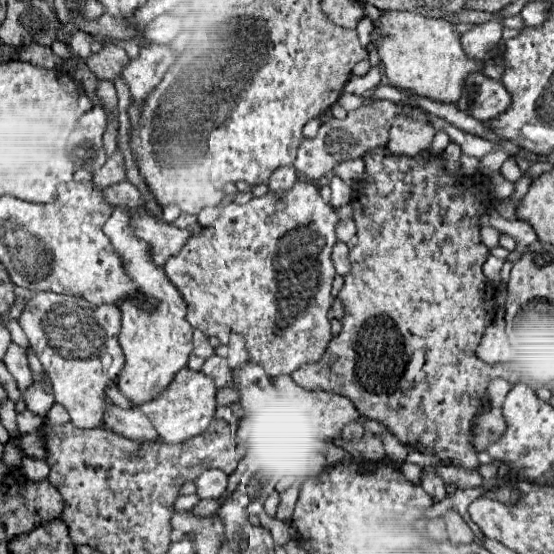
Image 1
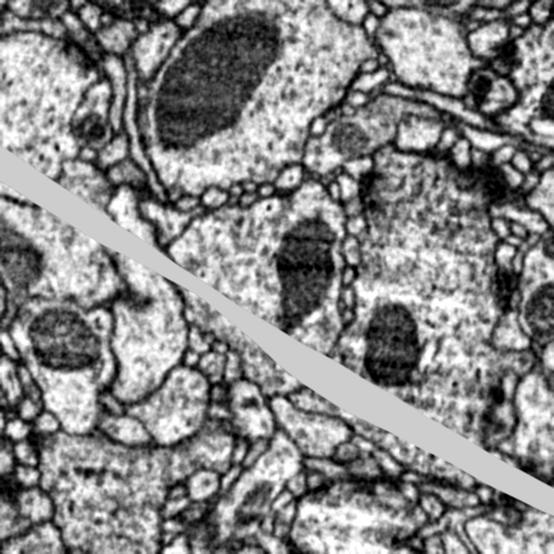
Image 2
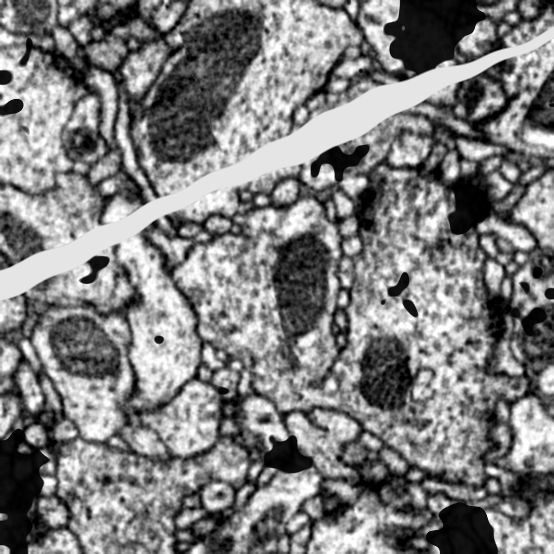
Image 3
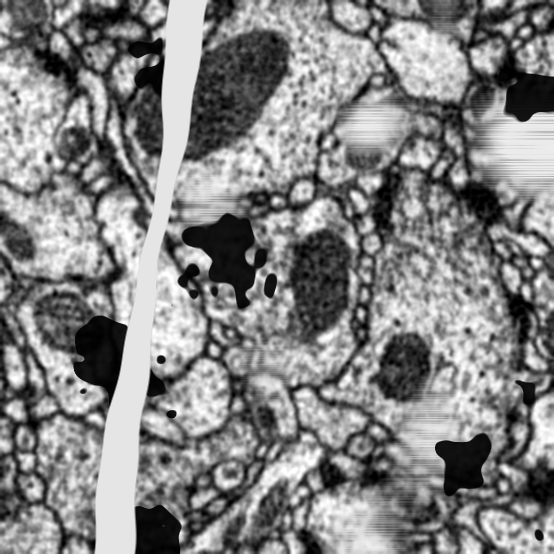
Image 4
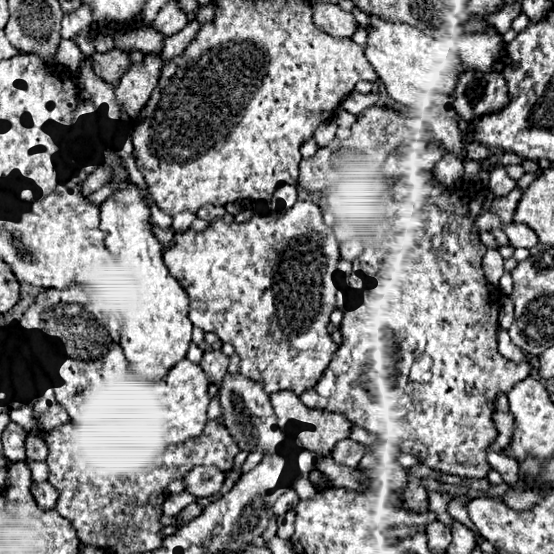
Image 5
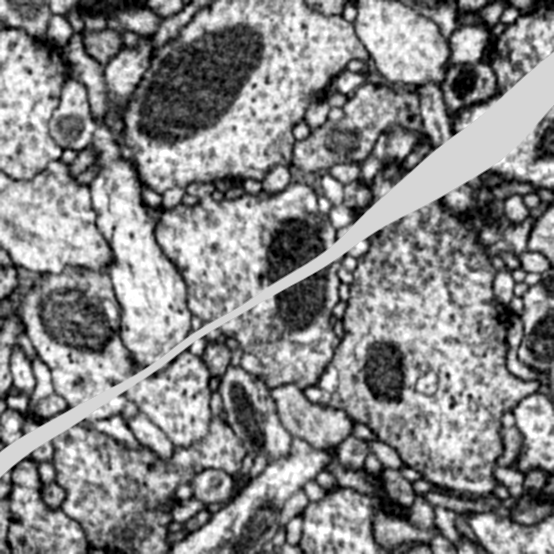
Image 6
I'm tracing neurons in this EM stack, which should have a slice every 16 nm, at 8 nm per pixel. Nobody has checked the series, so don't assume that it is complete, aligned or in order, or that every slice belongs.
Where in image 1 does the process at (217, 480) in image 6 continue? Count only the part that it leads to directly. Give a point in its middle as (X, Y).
(212, 484)

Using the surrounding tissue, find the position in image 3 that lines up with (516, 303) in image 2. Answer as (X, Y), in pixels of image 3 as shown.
(508, 330)

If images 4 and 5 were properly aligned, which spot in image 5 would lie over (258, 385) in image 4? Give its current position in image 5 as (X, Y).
(236, 391)

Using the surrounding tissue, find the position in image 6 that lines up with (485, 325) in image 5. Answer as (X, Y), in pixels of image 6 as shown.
(492, 344)

